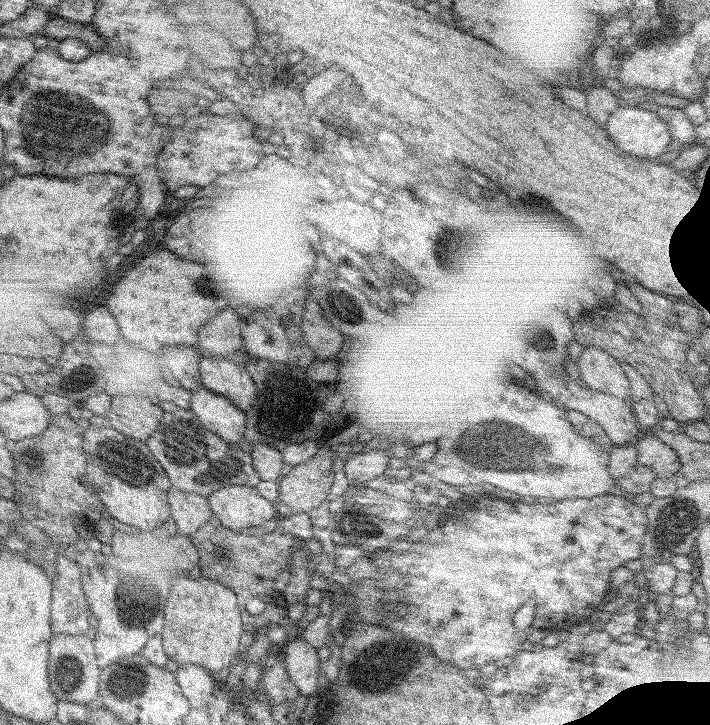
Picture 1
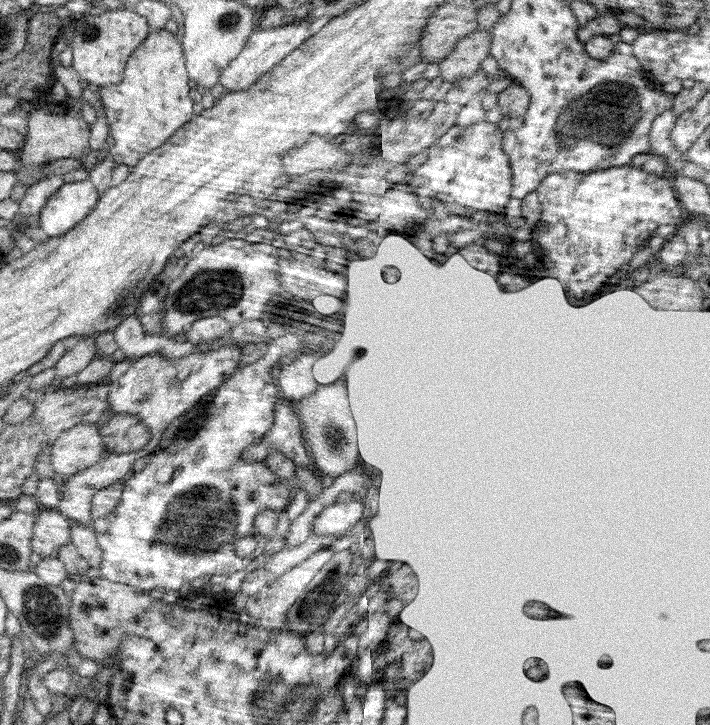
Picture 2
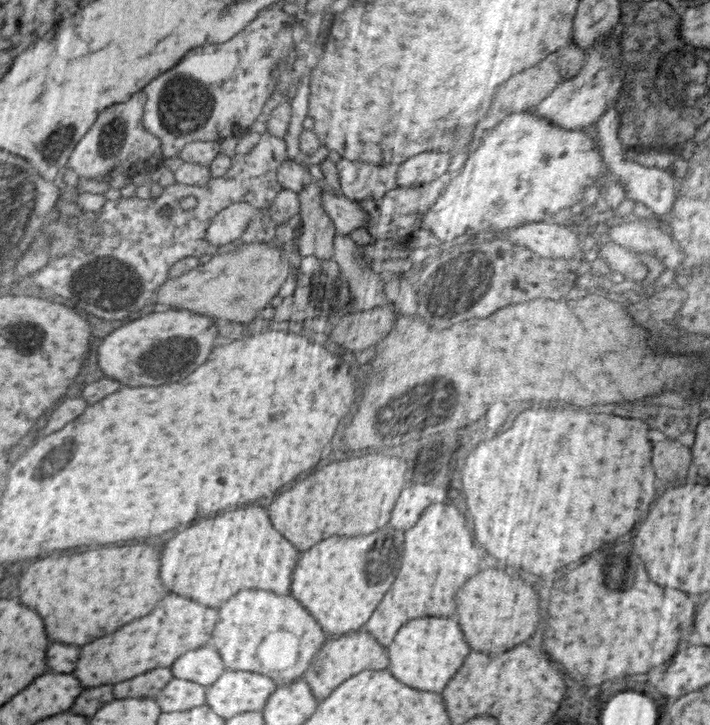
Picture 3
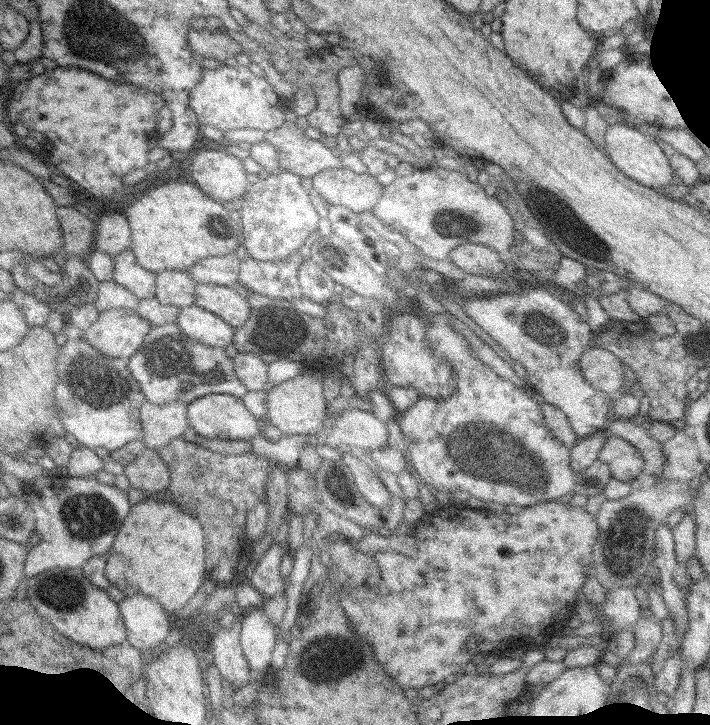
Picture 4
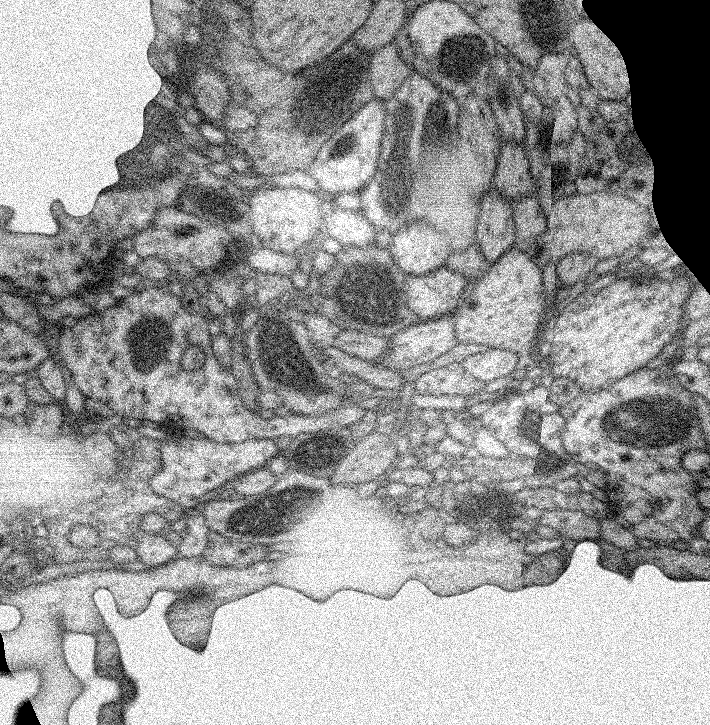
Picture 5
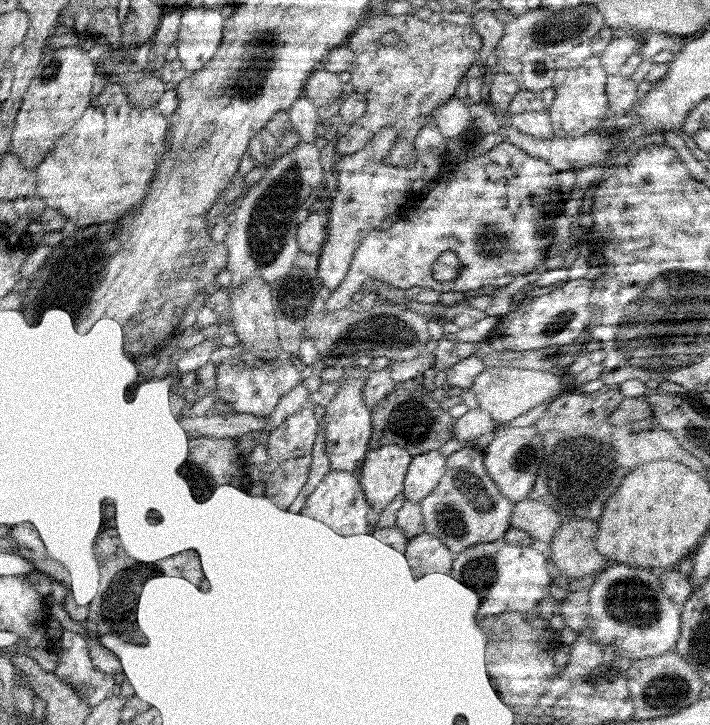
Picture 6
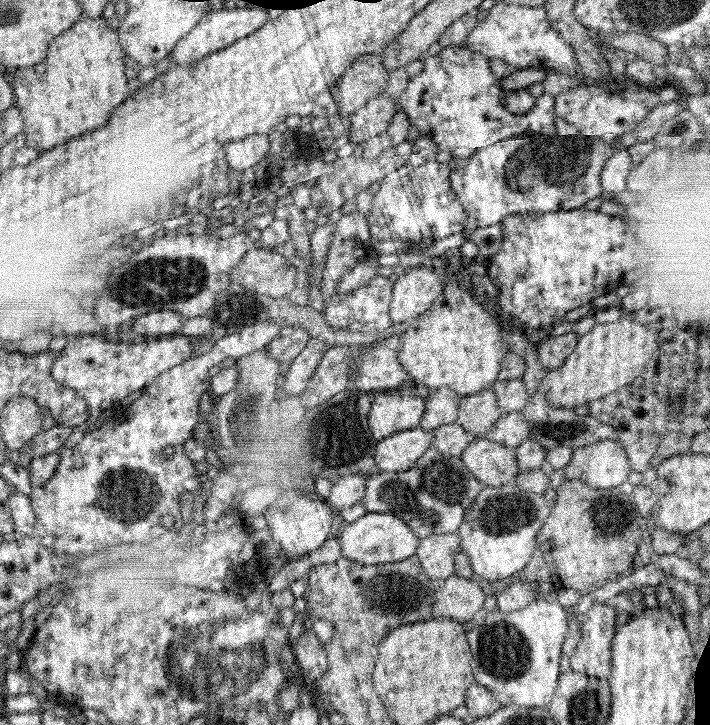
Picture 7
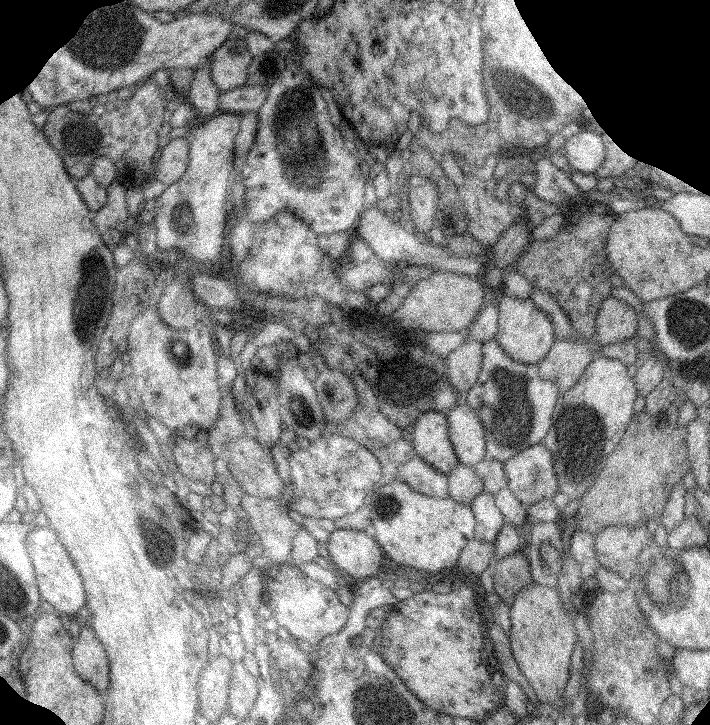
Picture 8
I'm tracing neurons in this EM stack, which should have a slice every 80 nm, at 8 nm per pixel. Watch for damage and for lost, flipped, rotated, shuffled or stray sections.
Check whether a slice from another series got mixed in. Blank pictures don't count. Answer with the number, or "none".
3

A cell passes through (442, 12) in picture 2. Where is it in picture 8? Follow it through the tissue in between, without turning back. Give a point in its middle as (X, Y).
(213, 703)

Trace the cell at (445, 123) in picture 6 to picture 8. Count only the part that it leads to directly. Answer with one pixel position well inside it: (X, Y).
(170, 167)

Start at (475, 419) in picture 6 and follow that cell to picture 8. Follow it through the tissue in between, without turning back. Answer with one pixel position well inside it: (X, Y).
(464, 363)

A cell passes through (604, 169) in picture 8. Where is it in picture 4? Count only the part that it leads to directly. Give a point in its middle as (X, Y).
(227, 654)

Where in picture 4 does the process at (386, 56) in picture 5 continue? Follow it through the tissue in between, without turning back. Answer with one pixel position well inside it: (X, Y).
(162, 423)

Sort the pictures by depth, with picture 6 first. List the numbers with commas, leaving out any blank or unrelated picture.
6, 5, 7, 2, 1, 4, 8

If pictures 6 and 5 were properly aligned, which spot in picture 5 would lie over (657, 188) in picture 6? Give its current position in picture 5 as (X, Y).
(11, 246)

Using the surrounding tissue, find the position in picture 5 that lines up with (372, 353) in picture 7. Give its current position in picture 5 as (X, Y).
(435, 348)

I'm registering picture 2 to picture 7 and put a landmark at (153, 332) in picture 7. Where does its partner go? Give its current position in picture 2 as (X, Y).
(207, 338)

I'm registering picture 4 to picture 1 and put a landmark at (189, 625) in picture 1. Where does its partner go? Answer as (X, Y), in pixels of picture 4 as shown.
(143, 556)

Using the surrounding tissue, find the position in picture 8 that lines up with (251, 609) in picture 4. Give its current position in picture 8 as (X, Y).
(583, 173)

